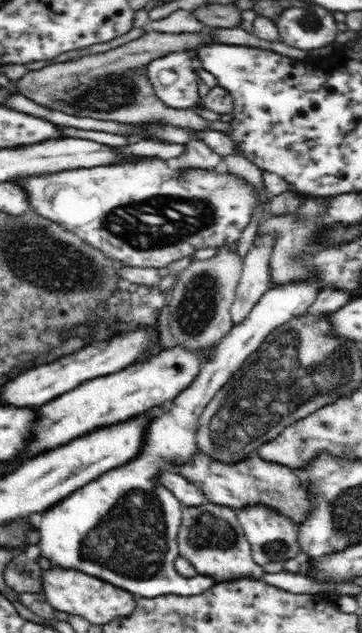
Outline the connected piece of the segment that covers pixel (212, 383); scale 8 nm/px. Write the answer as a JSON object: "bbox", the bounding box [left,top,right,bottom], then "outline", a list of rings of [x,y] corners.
{"bbox":[35,278,323,598],"outline":[[[307,278],[307,280],[293,280],[287,284],[271,286],[259,302],[253,306],[249,316],[234,325],[229,333],[212,349],[211,358],[201,366],[197,378],[188,387],[181,390],[173,400],[164,405],[165,412],[152,418],[146,426],[144,441],[138,455],[128,460],[123,466],[113,468],[105,474],[101,474],[97,480],[74,490],[67,498],[61,499],[56,505],[43,512],[39,527],[35,530],[39,554],[45,560],[49,560],[55,566],[71,570],[80,570],[85,574],[99,577],[105,582],[125,589],[137,597],[155,598],[166,594],[185,595],[192,597],[205,592],[215,584],[213,577],[197,575],[193,578],[181,576],[175,568],[175,558],[178,554],[177,534],[182,520],[182,504],[173,491],[161,485],[160,473],[181,467],[185,462],[193,460],[198,448],[195,445],[195,433],[199,428],[199,416],[204,413],[209,402],[225,386],[228,380],[242,368],[245,360],[252,356],[265,338],[278,326],[285,324],[289,319],[299,317],[313,304],[317,293],[323,288],[318,284],[318,278]]]}

